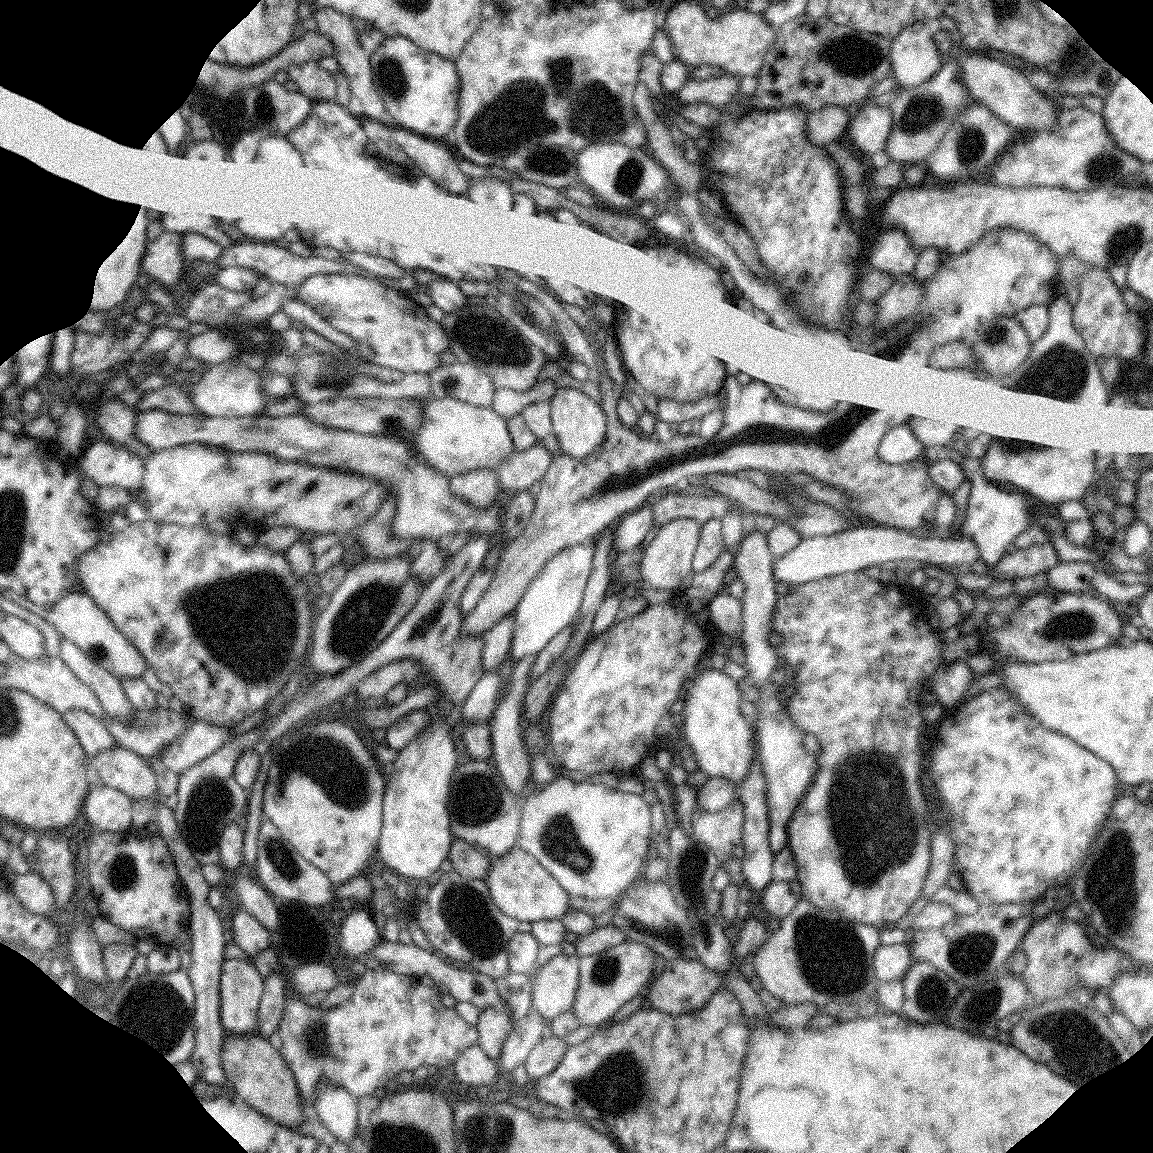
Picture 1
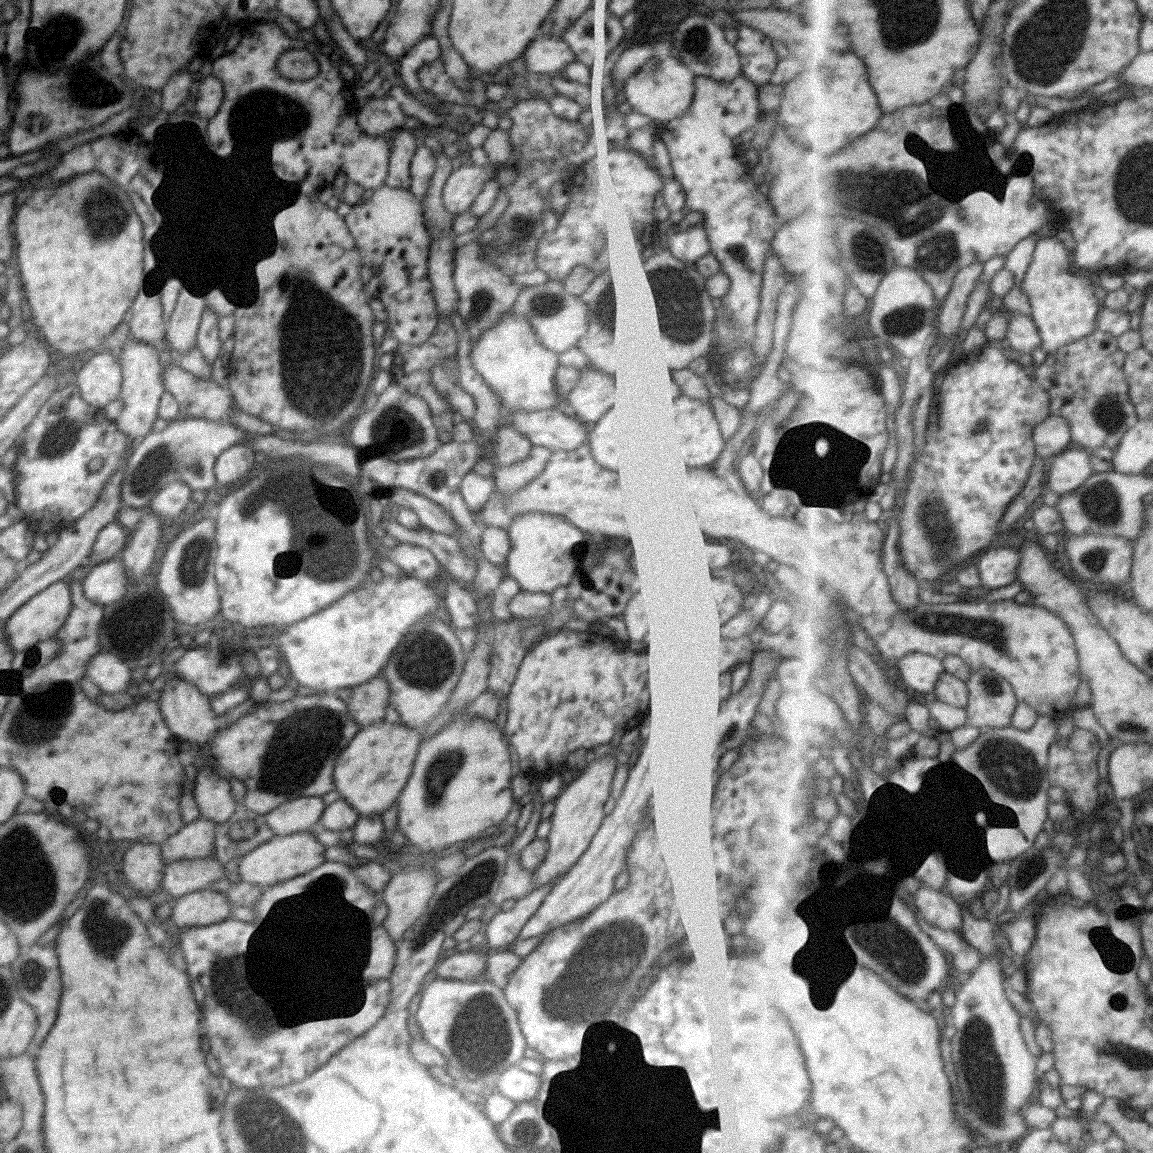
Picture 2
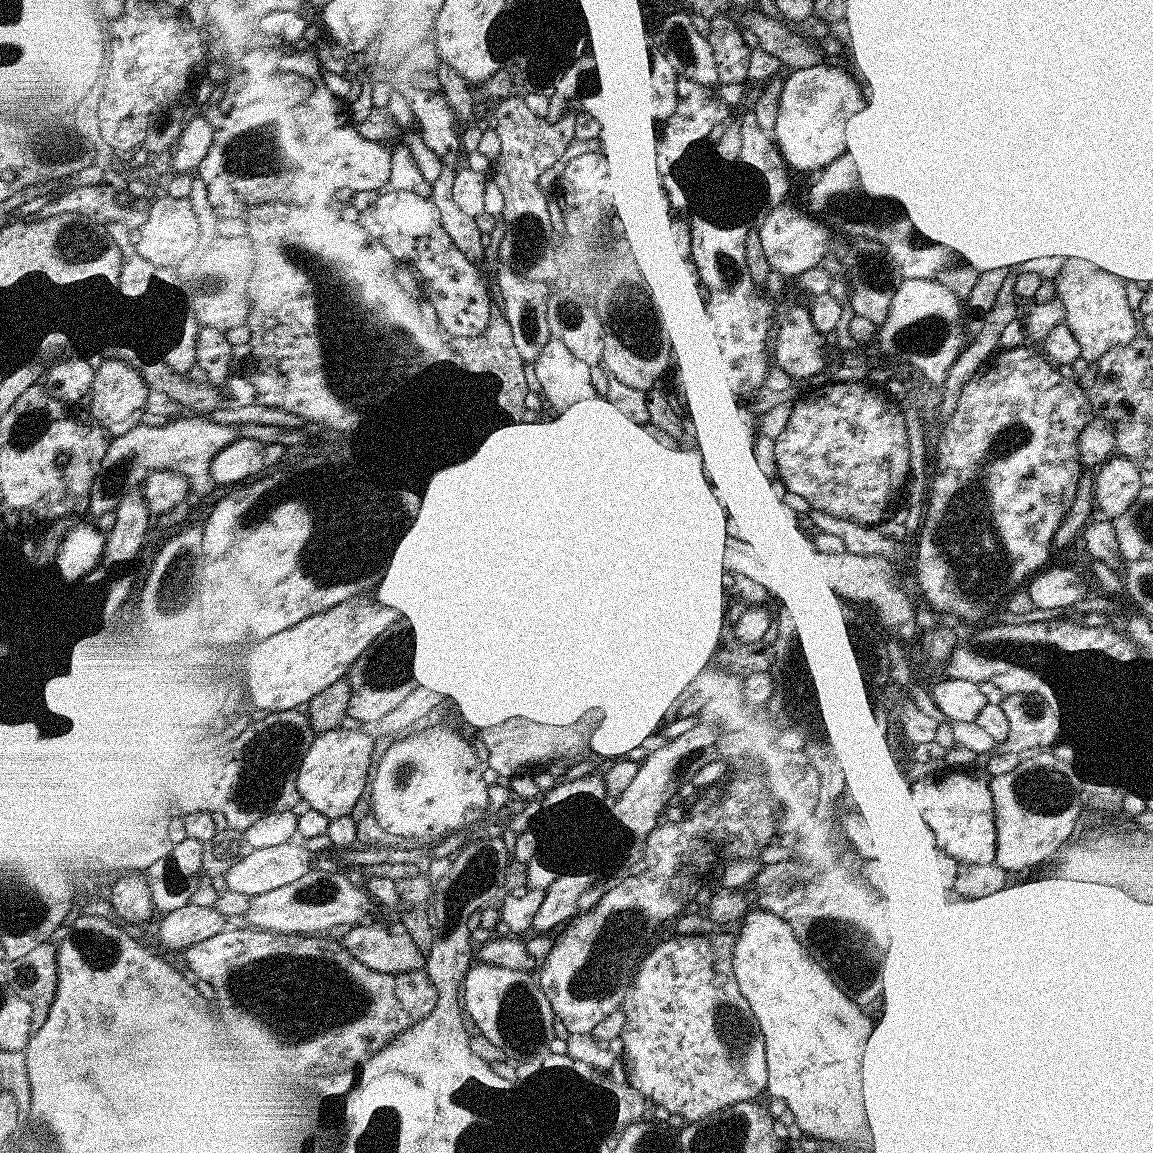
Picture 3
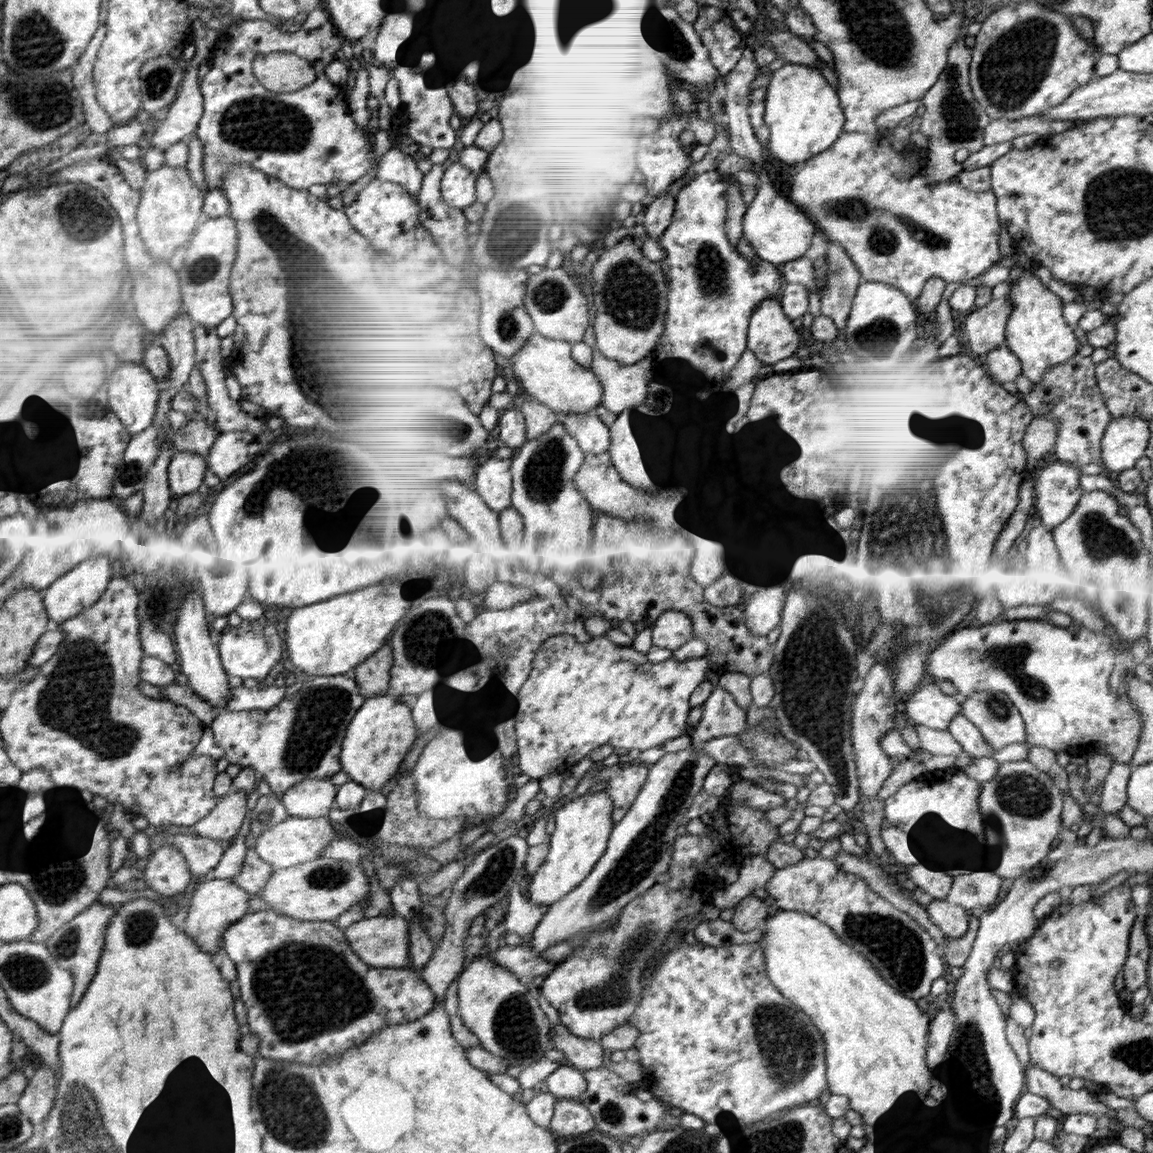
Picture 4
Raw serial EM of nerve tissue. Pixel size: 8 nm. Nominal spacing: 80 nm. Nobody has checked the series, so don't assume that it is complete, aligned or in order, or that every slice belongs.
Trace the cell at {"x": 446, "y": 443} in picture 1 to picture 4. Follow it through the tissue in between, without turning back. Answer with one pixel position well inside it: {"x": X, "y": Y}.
{"x": 545, "y": 369}

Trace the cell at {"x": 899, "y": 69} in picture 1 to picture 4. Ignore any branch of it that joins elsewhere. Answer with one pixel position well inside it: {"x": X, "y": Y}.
{"x": 1124, "y": 445}

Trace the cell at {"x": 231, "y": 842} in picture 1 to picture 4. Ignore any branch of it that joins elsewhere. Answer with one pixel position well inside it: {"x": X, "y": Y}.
{"x": 186, "y": 472}

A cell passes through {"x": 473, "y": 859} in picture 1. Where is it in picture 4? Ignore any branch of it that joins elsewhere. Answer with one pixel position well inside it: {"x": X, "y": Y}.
{"x": 373, "y": 677}

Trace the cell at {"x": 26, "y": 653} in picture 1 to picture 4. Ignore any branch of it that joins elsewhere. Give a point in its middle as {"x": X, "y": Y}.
{"x": 167, "y": 215}

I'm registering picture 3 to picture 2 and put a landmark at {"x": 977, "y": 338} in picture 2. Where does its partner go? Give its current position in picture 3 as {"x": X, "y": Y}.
{"x": 1006, "y": 344}

